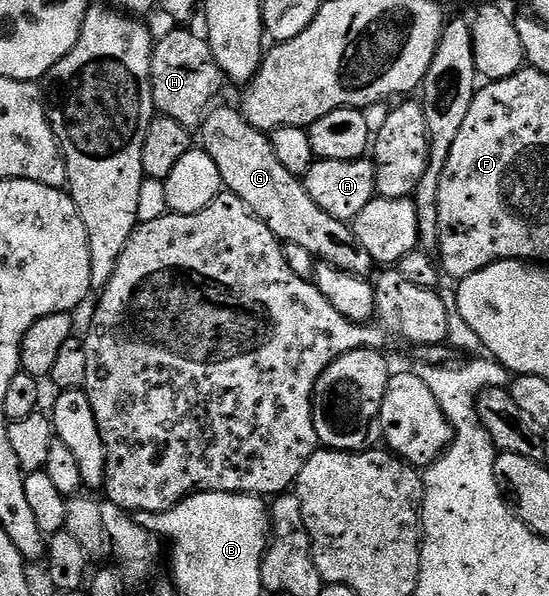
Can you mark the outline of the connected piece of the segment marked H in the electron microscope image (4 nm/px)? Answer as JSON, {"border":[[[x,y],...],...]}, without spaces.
{"border":[[[170,32],[154,46],[152,58],[152,98],[161,115],[176,118],[184,127],[198,130],[211,111],[218,91],[224,85],[222,67],[218,65],[205,35],[194,32]]]}

